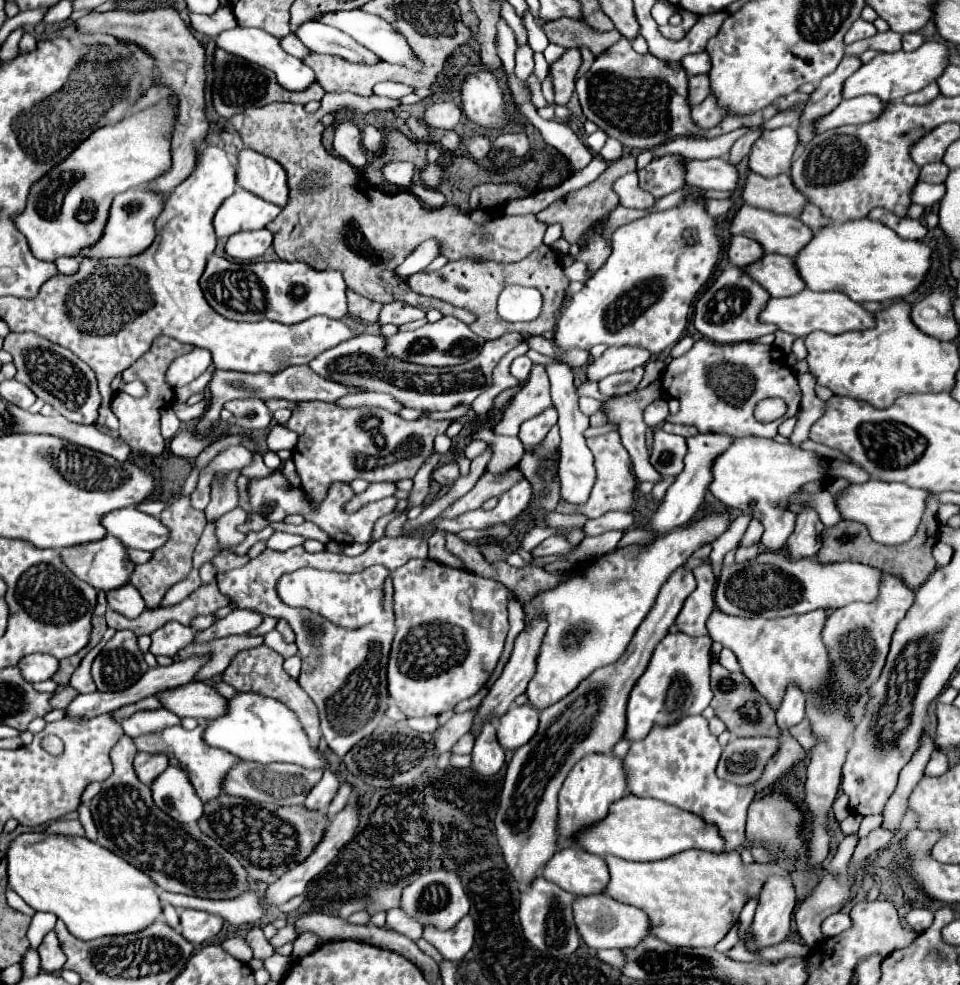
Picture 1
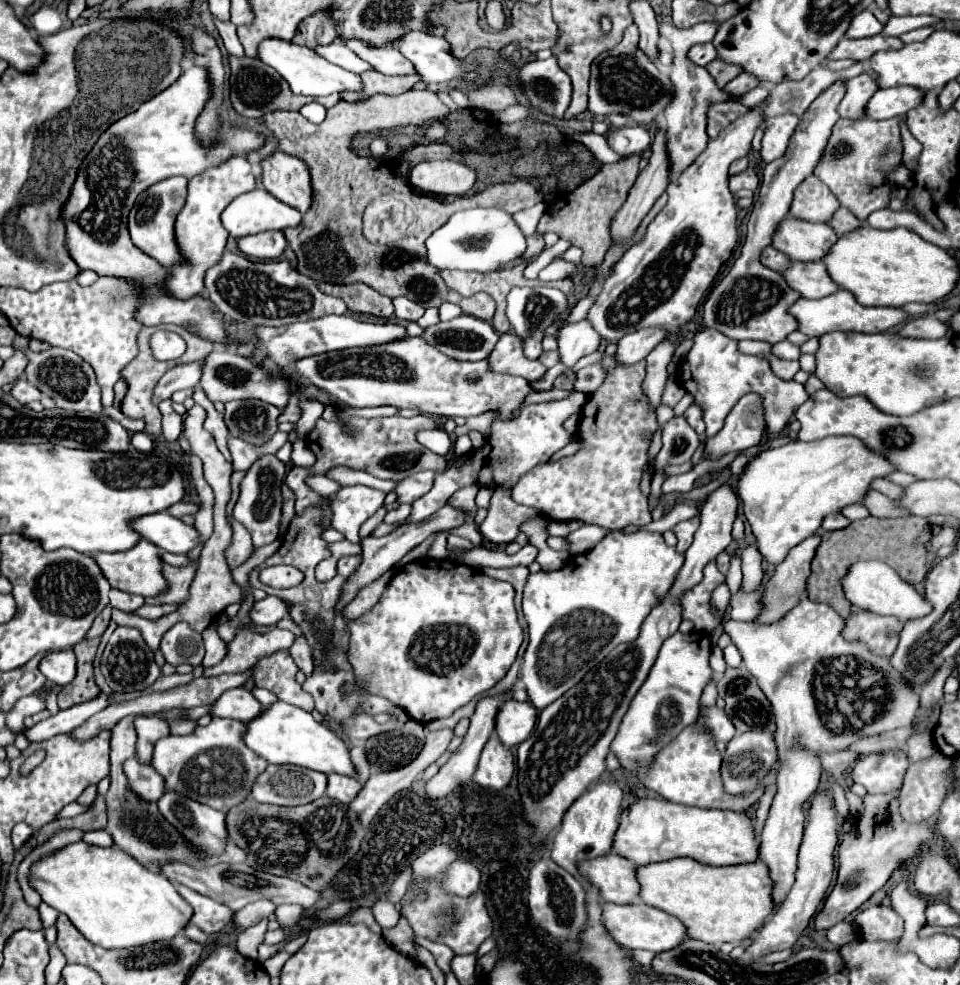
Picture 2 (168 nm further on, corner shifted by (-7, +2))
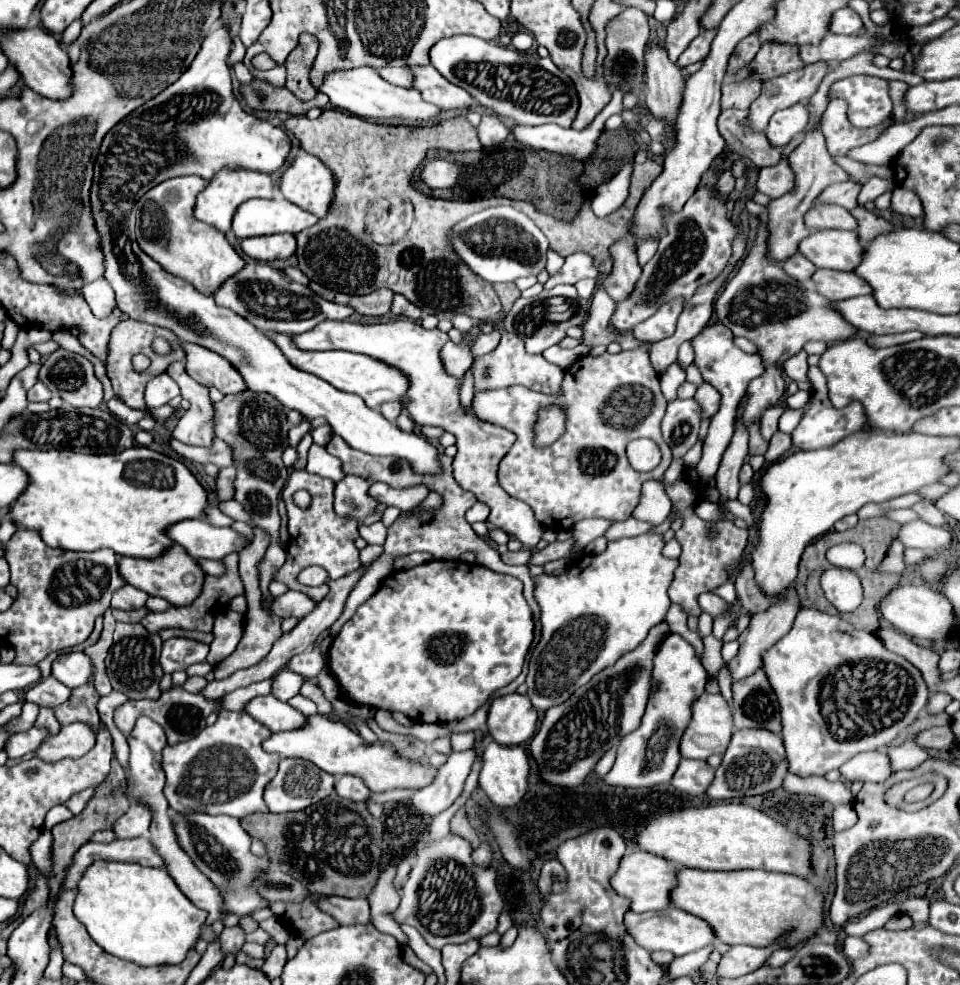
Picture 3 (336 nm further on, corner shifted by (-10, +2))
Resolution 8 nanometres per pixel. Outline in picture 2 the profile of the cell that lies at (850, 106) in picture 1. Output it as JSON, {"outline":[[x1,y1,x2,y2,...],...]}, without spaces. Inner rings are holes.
{"outline":[[898,86,892,90,878,90,866,106,866,116,876,120,904,116,908,110,920,106,920,100,924,98,924,94,926,92,916,90,916,86]]}

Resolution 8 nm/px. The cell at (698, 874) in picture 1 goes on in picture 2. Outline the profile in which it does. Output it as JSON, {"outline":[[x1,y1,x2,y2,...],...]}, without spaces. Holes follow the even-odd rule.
{"outline":[[674,858,674,860,660,862,660,864,640,866,638,882,642,886,640,890,642,902,680,918,688,928,688,936,696,940,704,940,708,944,722,944,722,942,738,944,750,938,756,930,760,930,764,920,774,912,772,878,768,878,768,866,764,866,764,862,716,868,716,866,694,862,692,858]]}

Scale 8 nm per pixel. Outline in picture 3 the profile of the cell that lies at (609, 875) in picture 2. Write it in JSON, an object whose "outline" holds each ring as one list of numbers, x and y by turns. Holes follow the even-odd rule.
{"outline":[[637,850,631,854,625,854,619,862,617,872,611,876,611,888,631,900,633,912,647,912,647,910,663,910,669,906,669,892,675,886,675,866,659,856,653,856,649,852]]}

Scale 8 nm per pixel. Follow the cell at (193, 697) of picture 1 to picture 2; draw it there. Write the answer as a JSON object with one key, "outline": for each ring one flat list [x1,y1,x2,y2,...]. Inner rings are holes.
{"outline":[[234,688,224,692,212,708,212,716,234,718,242,722,252,722,252,718,258,718,262,712,264,706,246,688]]}

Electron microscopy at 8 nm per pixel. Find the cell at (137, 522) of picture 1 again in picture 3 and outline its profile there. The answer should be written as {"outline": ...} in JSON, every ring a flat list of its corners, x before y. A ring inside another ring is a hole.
{"outline":[[201,518,181,520,171,524,165,534,173,544,179,544,191,558,223,560,231,552,239,552,249,542,231,528,215,528]]}

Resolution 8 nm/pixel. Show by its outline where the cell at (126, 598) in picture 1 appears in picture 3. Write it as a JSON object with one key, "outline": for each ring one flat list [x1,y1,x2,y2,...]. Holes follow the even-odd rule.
{"outline":[[125,584,123,588,119,588,117,592,113,593,111,608,117,608,117,610,135,610,135,608,145,606,147,598,149,598,147,592,137,590,137,588]]}

